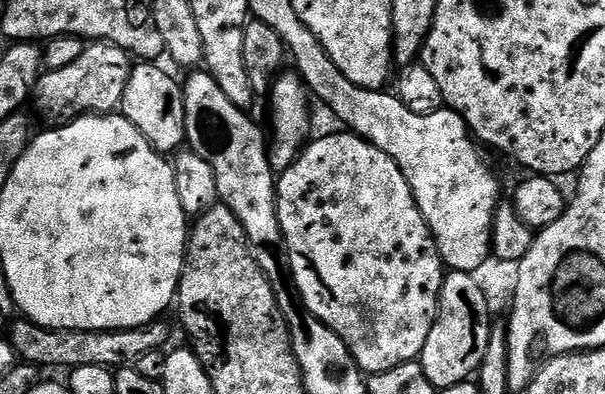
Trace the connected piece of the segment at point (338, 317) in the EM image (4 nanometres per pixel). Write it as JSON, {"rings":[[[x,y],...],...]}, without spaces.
{"rings":[[[341,132],[345,134],[329,134],[326,138],[314,137],[312,141],[300,151],[297,159],[291,164],[289,168],[279,174],[277,178],[277,215],[279,216],[279,224],[281,225],[281,237],[289,253],[291,260],[291,272],[295,276],[295,284],[301,293],[301,301],[305,303],[305,307],[312,312],[316,318],[323,324],[327,324],[334,332],[349,345],[349,352],[353,356],[354,363],[358,370],[364,372],[366,375],[378,374],[379,372],[387,372],[391,368],[395,368],[399,364],[407,364],[408,362],[416,362],[420,359],[423,352],[423,344],[427,344],[427,336],[431,336],[431,328],[437,319],[437,305],[441,303],[441,285],[445,282],[445,275],[447,267],[441,260],[441,254],[437,251],[437,242],[433,238],[433,233],[429,231],[429,226],[425,223],[425,218],[419,212],[415,196],[411,192],[411,188],[407,184],[407,180],[403,176],[401,169],[395,164],[395,160],[391,160],[391,156],[387,156],[387,152],[383,152],[379,148],[375,148],[365,138],[359,137],[352,132]]]}

